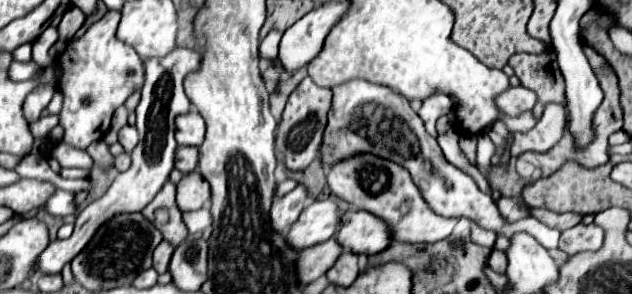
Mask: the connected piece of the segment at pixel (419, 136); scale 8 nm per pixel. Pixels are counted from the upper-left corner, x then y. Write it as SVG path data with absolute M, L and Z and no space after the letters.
M365 80L345 82L341 86L333 86L333 106L329 110L329 122L325 128L325 138L321 142L321 162L325 168L333 166L333 162L341 162L349 158L349 154L377 154L385 160L397 162L405 166L421 190L421 196L439 216L445 218L469 218L477 226L485 230L493 230L505 238L513 238L517 232L525 232L533 236L545 248L557 248L559 230L543 226L539 220L527 216L519 222L509 222L499 212L497 204L493 204L491 196L481 192L471 176L463 174L459 168L449 164L433 136L425 132L425 126L417 112L411 110L409 100L401 94L379 86L369 84Z

